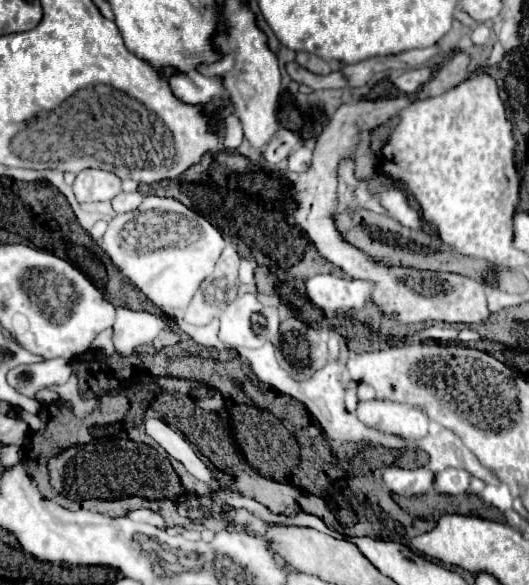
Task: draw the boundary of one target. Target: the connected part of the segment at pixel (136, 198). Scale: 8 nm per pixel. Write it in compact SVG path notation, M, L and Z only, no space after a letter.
M121 192L115 200L113 200L113 208L115 212L131 212L131 210L137 210L139 204L143 202L143 194L141 192Z

